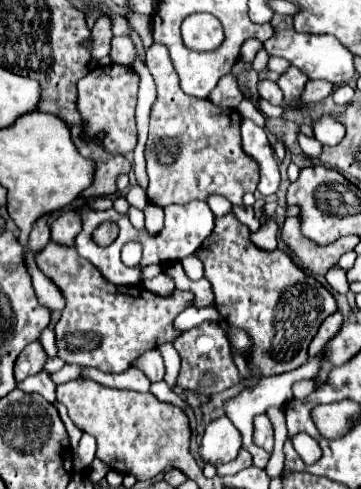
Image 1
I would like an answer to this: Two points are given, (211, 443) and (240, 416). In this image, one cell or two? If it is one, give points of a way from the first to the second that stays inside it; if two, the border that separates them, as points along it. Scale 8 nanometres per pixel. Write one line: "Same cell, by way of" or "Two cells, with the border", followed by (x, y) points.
Two cells, with the border (225, 416), (228, 417), (230, 421), (232, 421), (232, 423), (236, 426), (236, 429), (240, 431), (241, 436), (243, 436), (242, 449)

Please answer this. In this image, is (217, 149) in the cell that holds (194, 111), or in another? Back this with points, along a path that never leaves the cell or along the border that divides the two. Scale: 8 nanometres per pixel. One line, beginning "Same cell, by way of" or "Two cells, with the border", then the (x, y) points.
Same cell, by way of (212, 126)

